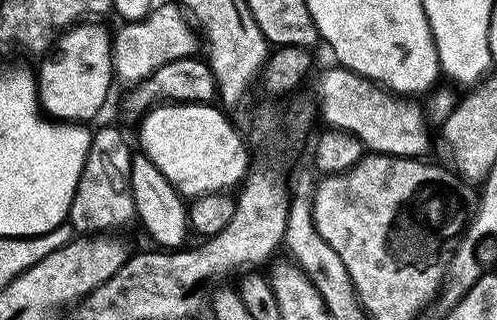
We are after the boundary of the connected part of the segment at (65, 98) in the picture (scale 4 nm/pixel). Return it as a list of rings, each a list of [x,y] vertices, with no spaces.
[[[95,20],[72,26],[58,39],[59,54],[52,53],[46,59],[48,62],[37,70],[39,105],[48,118],[57,122],[91,124],[102,112],[111,94],[111,82],[116,81],[112,39],[112,31],[107,31]]]

